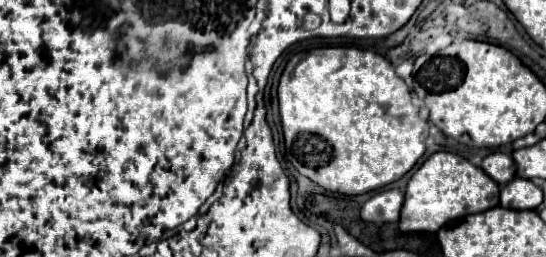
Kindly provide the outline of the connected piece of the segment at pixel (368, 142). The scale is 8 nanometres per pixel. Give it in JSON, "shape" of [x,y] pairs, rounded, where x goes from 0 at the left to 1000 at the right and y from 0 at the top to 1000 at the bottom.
{"shape":[[[582,179],[579,191],[568,191],[568,198],[542,206],[527,237],[527,253],[524,253],[524,268],[520,268],[516,300],[513,300],[509,393],[513,393],[513,463],[516,463],[520,549],[524,549],[524,611],[546,658],[546,673],[553,673],[557,689],[564,689],[568,704],[582,712],[586,728],[593,728],[601,743],[630,751],[630,759],[663,759],[663,751],[674,751],[674,743],[689,743],[696,728],[707,728],[707,720],[729,704],[733,689],[740,689],[762,642],[762,626],[777,603],[777,588],[780,588],[777,549],[784,533],[784,471],[777,471],[773,447],[769,447],[769,424],[762,409],[755,409],[751,346],[725,292],[718,245],[707,222],[700,222],[700,214],[685,206],[685,198],[667,198],[667,191],[656,191],[652,179]]]}

